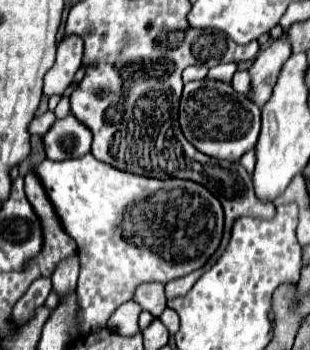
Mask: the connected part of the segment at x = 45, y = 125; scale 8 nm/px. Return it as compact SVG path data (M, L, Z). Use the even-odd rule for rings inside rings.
M48 110L46 114L36 116L36 118L32 120L32 124L30 124L30 134L44 136L44 134L52 128L52 124L54 124L54 122L56 122L56 114L54 114L52 110Z

